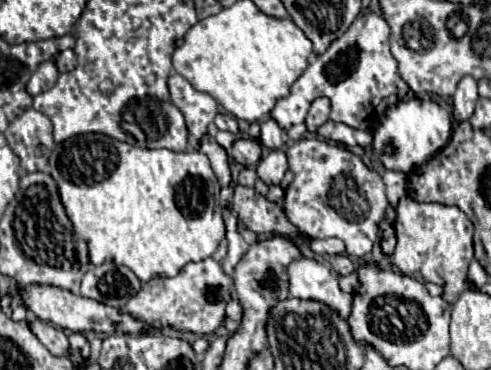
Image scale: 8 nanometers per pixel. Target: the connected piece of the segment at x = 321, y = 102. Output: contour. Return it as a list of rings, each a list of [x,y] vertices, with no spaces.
[[[316,98],[310,106],[310,112],[306,116],[306,126],[310,132],[316,132],[318,126],[322,126],[330,116],[330,100],[328,98]]]

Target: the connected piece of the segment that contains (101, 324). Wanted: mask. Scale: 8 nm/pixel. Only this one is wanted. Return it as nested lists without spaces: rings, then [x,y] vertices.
[[[32,284],[32,286],[20,288],[18,294],[20,294],[20,300],[22,300],[22,306],[30,314],[38,316],[42,322],[58,324],[64,330],[72,330],[72,332],[90,332],[90,330],[94,330],[94,332],[104,332],[104,334],[112,334],[114,330],[120,330],[120,332],[128,332],[128,334],[138,334],[144,328],[142,322],[134,320],[128,314],[118,314],[116,308],[104,306],[104,304],[100,304],[96,300],[90,300],[90,298],[76,296],[70,290],[62,290],[62,288],[56,288],[56,286]]]

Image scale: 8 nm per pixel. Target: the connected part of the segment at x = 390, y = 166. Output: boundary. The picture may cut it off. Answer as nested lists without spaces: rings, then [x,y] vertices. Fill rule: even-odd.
[[[408,100],[398,102],[386,110],[386,118],[382,118],[382,124],[374,130],[374,152],[378,162],[386,170],[396,170],[410,174],[416,166],[422,166],[432,154],[436,154],[440,148],[444,148],[452,134],[452,120],[448,110],[440,108],[432,100]]]

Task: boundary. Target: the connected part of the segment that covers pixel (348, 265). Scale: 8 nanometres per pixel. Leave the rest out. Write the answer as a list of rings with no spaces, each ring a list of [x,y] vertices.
[[[340,254],[340,256],[328,256],[328,262],[330,262],[330,266],[332,266],[338,274],[342,274],[342,276],[356,272],[356,266],[354,266],[352,260],[350,260],[348,256],[344,256],[344,254]]]

